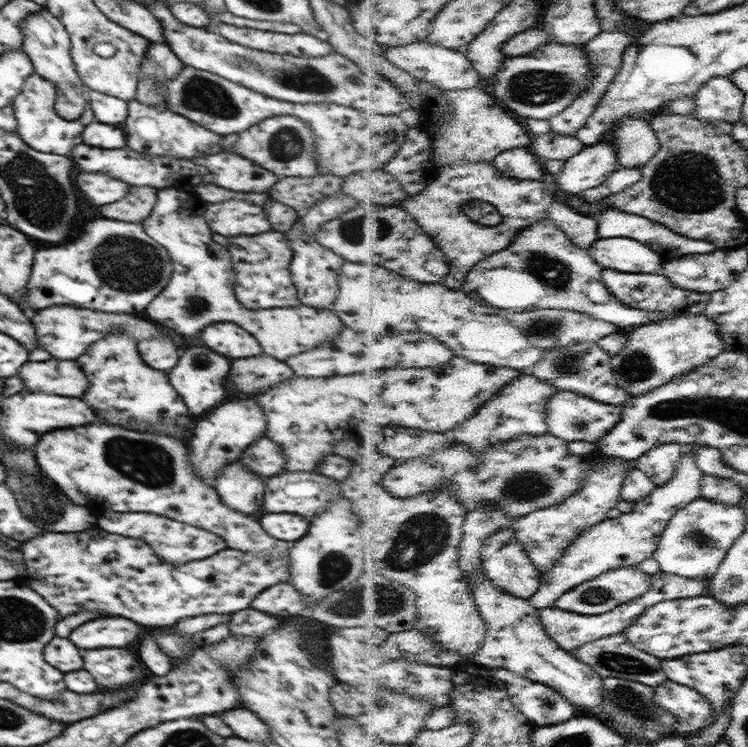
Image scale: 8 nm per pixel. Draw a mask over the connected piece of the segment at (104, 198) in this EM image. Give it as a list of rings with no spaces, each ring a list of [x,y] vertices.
[[[78,174],[76,186],[80,190],[80,196],[96,206],[116,202],[124,198],[130,190],[126,182],[110,178],[106,174]]]

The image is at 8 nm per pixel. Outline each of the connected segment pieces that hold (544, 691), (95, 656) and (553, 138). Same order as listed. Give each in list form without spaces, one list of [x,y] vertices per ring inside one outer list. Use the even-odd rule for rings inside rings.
[[[490,669],[496,678],[506,682],[509,694],[516,706],[528,716],[536,727],[558,725],[569,722],[582,714],[567,696],[555,687],[536,682],[515,671]]]
[[[126,648],[86,650],[84,670],[88,670],[106,690],[124,688],[126,684],[140,682],[146,676],[142,662]]]
[[[551,130],[549,133],[535,137],[532,149],[545,161],[568,161],[580,154],[587,144],[578,135],[563,135]]]

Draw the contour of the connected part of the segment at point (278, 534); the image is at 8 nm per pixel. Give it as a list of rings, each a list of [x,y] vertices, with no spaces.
[[[266,514],[262,516],[262,528],[276,540],[300,540],[308,530],[306,518],[298,514]]]

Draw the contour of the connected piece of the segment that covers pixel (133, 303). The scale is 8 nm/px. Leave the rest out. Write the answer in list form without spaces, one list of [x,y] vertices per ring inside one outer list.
[[[105,219],[84,224],[77,237],[62,246],[38,250],[27,282],[26,301],[32,308],[72,306],[101,313],[140,312],[168,284],[173,271],[166,247],[147,236],[143,224]]]

